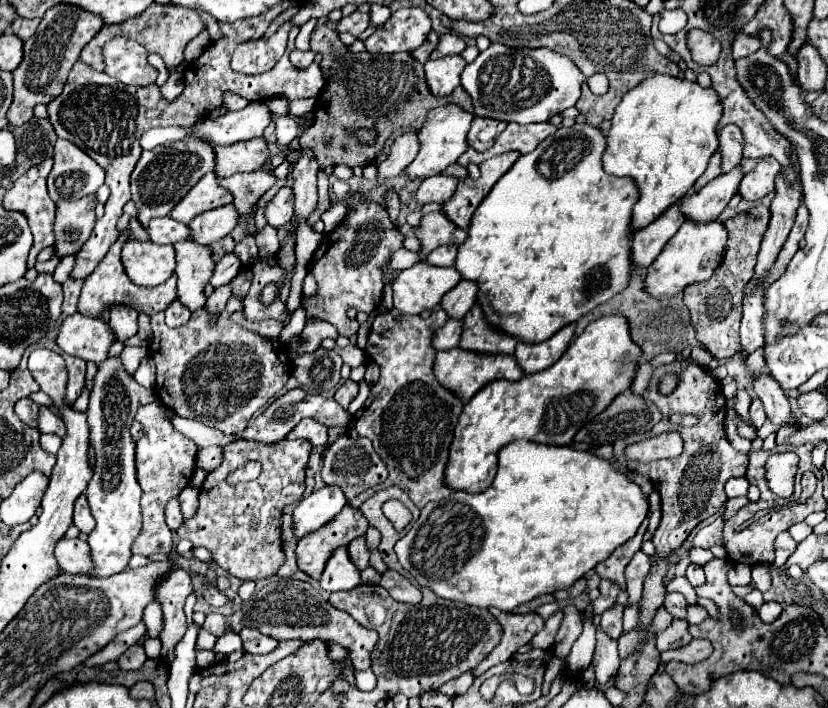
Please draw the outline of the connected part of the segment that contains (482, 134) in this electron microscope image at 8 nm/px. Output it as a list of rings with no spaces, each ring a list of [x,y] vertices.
[[[475,116],[471,122],[471,130],[467,136],[467,142],[471,148],[475,148],[477,152],[483,152],[487,148],[491,148],[493,140],[505,130],[507,122],[503,120],[495,120],[495,118],[479,118]]]

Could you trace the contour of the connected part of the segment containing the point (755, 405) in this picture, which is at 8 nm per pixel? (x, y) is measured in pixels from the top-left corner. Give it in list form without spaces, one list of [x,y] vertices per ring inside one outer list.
[[[754,399],[751,402],[751,408],[749,408],[749,416],[756,428],[761,428],[763,422],[765,422],[765,412],[763,412],[763,404],[761,400]]]

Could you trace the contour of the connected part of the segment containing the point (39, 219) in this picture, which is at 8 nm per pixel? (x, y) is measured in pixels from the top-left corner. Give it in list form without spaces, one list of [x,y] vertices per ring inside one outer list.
[[[47,158],[41,164],[31,166],[23,176],[19,176],[13,182],[11,190],[7,190],[7,194],[3,196],[3,208],[7,208],[7,210],[19,210],[19,212],[23,212],[29,218],[29,226],[31,226],[31,232],[35,236],[33,248],[29,252],[29,260],[27,260],[29,268],[35,266],[37,254],[45,246],[49,246],[49,244],[55,242],[55,232],[53,232],[53,224],[55,224],[55,202],[49,198],[47,186],[45,186],[45,180],[47,180],[47,174],[51,172],[51,168],[53,168],[53,158]]]

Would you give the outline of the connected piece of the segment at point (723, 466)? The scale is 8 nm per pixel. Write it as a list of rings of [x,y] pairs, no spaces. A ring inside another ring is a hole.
[[[689,360],[689,366],[683,368],[679,362],[669,364],[669,366],[661,366],[653,372],[651,384],[647,388],[647,392],[643,394],[643,398],[651,400],[653,404],[657,404],[659,412],[663,414],[663,422],[657,426],[657,430],[665,430],[669,424],[669,416],[675,412],[683,412],[683,414],[693,414],[699,418],[699,422],[691,428],[685,426],[673,426],[673,430],[677,430],[683,438],[683,452],[677,458],[671,460],[655,460],[647,466],[641,464],[633,464],[627,462],[623,458],[623,448],[625,444],[631,442],[641,442],[647,440],[649,434],[645,436],[629,436],[625,440],[617,440],[617,448],[619,448],[619,464],[631,468],[635,474],[643,474],[647,476],[655,488],[661,494],[661,508],[663,508],[663,518],[661,524],[653,536],[653,544],[657,548],[657,558],[659,558],[659,568],[651,572],[651,576],[647,576],[645,580],[645,588],[643,588],[643,600],[641,600],[641,616],[639,616],[639,626],[645,626],[651,622],[651,616],[655,614],[655,608],[659,608],[663,604],[665,598],[665,586],[663,586],[663,576],[667,572],[667,562],[665,556],[671,554],[675,548],[679,548],[683,544],[683,540],[689,536],[689,532],[705,518],[713,516],[727,500],[725,496],[725,482],[729,478],[735,476],[745,476],[747,470],[747,454],[735,452],[725,436],[725,396],[719,388],[719,382],[709,374],[709,370],[699,368],[697,364],[693,364]],[[665,374],[675,374],[677,376],[677,388],[671,394],[661,394],[659,384],[663,380]]]

